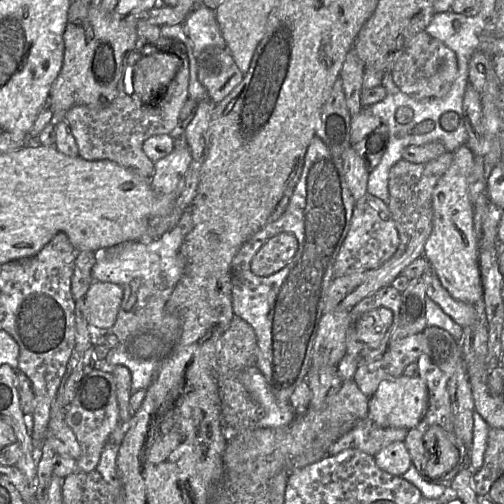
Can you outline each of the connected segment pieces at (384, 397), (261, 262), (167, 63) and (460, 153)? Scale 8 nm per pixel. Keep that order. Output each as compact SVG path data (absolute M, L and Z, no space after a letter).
M404 376L383 381L369 398L367 417L381 427L411 429L428 407L428 389L419 377Z
M280 233L269 239L254 255L251 269L260 277L280 271L297 252L297 239L289 233Z
M155 53L141 58L133 67L132 91L143 104L154 102L174 78L181 60L174 54Z
M463 145L454 152L449 169L436 184L432 195L433 228L425 243L424 257L454 299L475 305L481 303L484 291L478 266L474 210L468 193L473 166L474 154Z

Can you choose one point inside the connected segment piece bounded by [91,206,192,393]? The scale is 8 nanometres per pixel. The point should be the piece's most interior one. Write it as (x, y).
(147, 332)

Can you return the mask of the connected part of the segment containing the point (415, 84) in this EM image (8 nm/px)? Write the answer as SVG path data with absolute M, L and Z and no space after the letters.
M425 31L412 39L392 69L393 81L397 87L416 100L444 97L450 91L457 75L456 54Z

